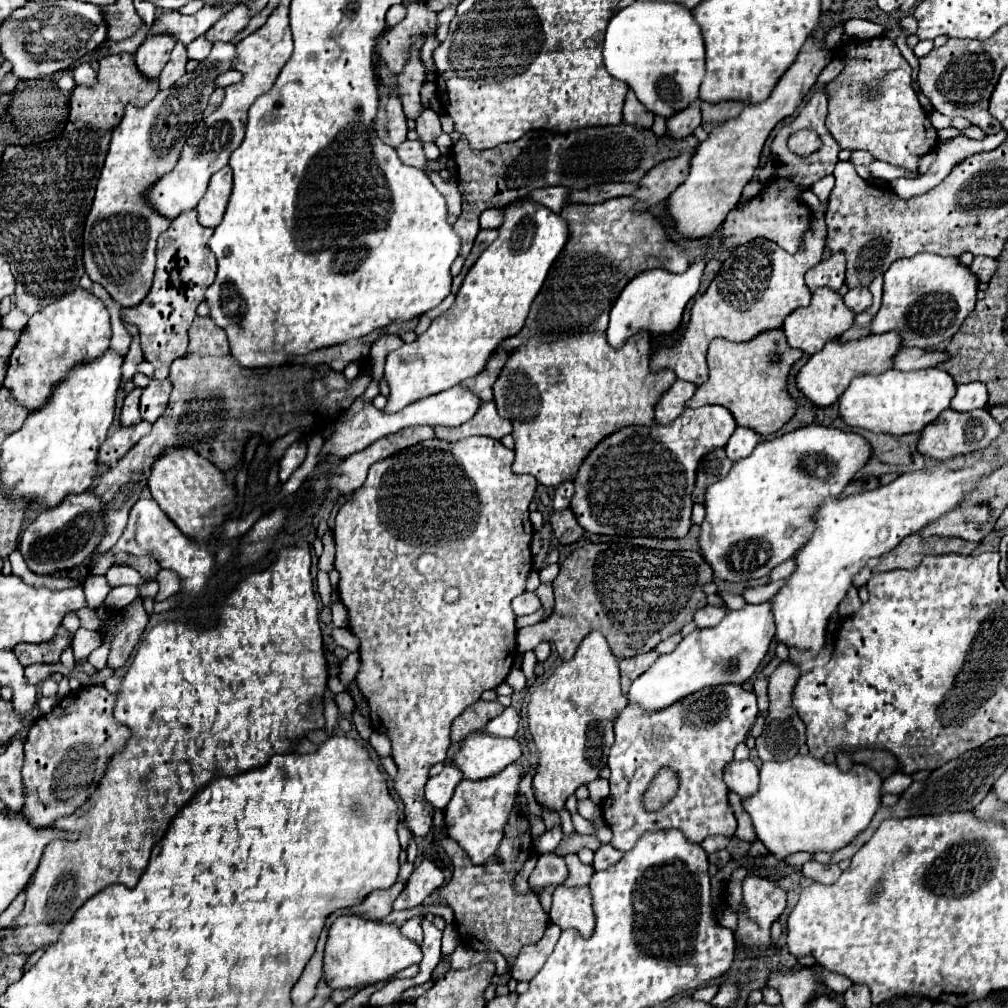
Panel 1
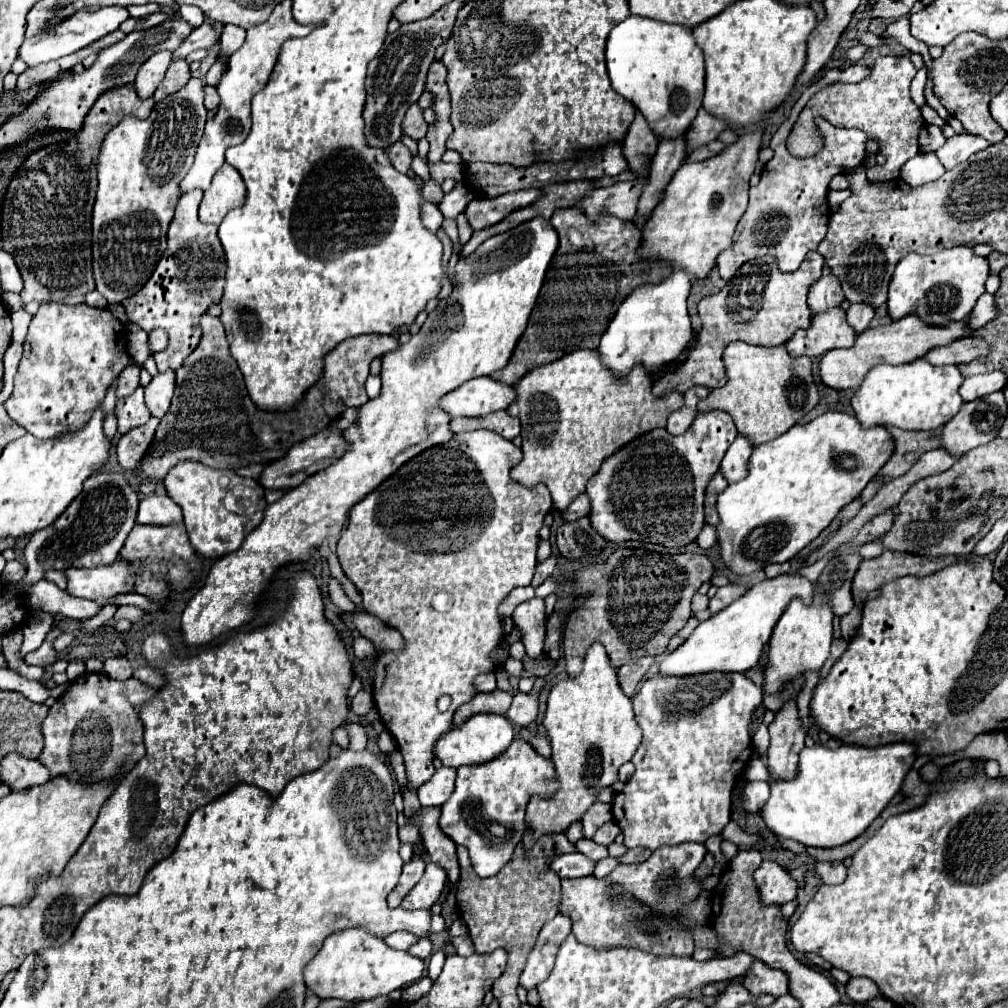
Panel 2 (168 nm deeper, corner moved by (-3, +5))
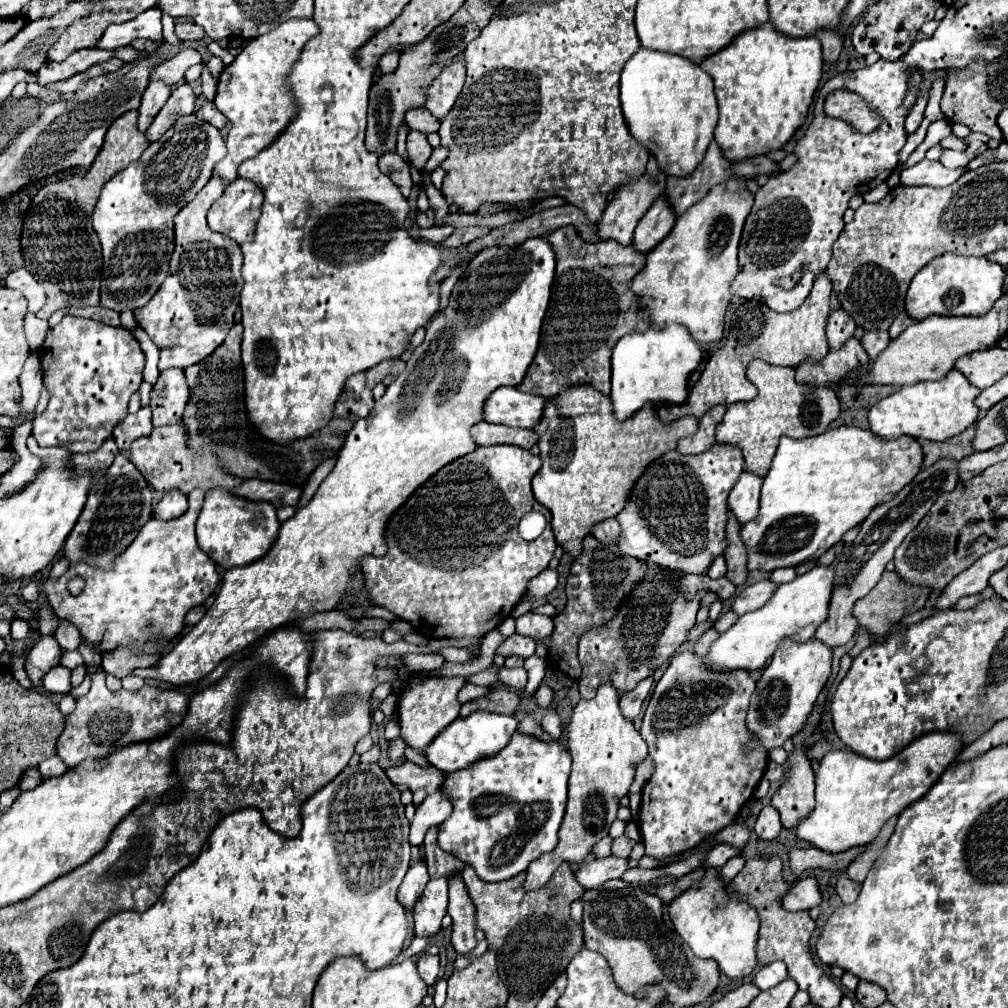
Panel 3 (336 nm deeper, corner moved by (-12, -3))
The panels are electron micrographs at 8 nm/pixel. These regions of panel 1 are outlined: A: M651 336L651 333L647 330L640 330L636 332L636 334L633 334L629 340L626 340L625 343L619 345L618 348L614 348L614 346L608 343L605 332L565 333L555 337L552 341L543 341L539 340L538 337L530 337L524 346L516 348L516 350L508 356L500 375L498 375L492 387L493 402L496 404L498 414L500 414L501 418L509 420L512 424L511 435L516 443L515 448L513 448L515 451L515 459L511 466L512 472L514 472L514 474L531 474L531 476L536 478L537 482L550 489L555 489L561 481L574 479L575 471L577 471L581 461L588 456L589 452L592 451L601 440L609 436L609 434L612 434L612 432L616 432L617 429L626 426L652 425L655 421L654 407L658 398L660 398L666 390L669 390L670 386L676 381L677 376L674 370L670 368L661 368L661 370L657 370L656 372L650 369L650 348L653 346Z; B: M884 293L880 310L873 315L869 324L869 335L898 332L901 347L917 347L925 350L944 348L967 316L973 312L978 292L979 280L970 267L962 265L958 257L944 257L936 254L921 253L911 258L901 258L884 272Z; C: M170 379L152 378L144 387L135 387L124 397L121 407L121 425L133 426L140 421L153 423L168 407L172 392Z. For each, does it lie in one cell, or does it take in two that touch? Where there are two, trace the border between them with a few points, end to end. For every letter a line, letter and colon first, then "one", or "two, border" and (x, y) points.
A: one
B: one
C: two, border (143, 389), (138, 402), (138, 410), (142, 420)

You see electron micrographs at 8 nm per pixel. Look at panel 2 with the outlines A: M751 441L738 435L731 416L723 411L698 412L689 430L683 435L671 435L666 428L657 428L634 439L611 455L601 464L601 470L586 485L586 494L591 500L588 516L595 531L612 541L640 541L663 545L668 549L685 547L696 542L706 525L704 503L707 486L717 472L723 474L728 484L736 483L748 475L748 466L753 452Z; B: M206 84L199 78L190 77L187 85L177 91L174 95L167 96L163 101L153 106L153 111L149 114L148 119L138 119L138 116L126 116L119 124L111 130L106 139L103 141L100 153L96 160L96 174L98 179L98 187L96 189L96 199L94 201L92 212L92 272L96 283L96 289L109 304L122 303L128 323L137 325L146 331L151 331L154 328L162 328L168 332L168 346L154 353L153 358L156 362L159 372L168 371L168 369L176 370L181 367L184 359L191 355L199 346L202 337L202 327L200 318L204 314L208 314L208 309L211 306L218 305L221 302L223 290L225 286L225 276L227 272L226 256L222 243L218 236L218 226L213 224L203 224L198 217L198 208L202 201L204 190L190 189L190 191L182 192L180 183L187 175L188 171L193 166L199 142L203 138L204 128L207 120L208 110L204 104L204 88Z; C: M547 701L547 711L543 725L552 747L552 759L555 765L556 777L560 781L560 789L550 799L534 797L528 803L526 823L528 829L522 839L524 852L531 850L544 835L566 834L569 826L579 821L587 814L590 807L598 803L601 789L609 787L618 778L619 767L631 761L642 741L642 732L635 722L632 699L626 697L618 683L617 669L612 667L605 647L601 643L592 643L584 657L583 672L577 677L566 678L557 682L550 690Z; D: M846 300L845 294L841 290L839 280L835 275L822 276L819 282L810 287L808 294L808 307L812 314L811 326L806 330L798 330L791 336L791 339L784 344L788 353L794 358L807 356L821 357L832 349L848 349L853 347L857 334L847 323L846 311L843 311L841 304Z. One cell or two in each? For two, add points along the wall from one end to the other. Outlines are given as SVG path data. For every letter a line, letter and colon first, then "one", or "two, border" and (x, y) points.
A: two, border (738, 435), (724, 452), (719, 465), (720, 471)
B: two, border (182, 192), (175, 203), (174, 213), (167, 227), (165, 250), (143, 286), (121, 302)
C: one
D: two, border (840, 306), (826, 310), (812, 316)

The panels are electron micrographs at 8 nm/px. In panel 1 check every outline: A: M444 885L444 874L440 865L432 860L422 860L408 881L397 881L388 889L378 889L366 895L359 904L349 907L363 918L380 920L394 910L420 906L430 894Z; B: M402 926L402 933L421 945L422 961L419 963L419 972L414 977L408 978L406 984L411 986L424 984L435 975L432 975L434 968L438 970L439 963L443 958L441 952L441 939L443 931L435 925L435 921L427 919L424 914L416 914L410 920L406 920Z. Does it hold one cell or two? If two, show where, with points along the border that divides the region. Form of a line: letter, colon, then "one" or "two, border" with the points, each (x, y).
A: two, border (406, 881), (392, 902), (393, 908)
B: two, border (423, 916), (420, 924), (422, 928), (421, 945)

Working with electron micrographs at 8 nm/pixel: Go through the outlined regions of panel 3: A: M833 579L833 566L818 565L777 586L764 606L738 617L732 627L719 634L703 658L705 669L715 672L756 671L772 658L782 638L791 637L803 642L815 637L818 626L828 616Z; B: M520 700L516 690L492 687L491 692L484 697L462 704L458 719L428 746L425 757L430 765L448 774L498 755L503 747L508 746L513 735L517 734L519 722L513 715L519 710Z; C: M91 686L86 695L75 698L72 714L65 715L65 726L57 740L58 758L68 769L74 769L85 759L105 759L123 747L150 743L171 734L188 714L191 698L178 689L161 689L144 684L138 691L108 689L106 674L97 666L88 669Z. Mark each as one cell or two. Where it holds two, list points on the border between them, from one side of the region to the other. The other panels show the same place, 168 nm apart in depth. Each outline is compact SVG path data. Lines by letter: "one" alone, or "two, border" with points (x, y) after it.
A: one
B: two, border (512, 715), (487, 710), (476, 710), (466, 716), (459, 717)
C: one

